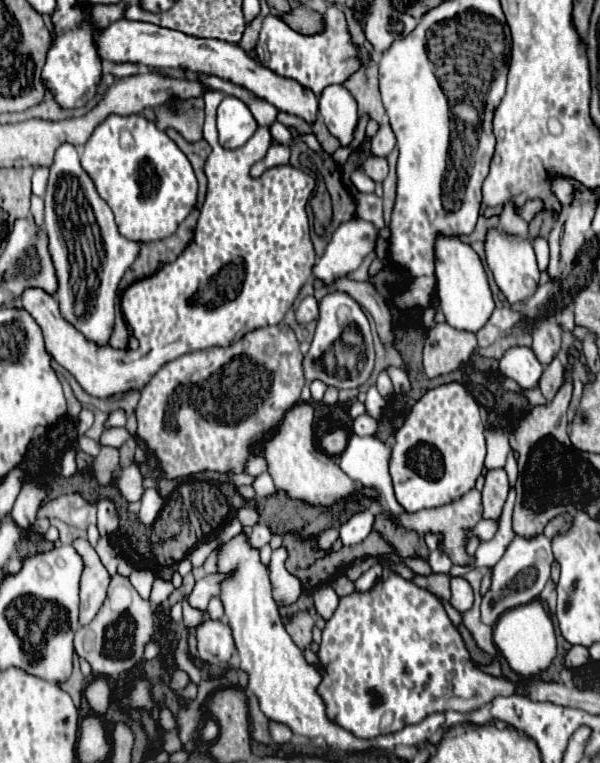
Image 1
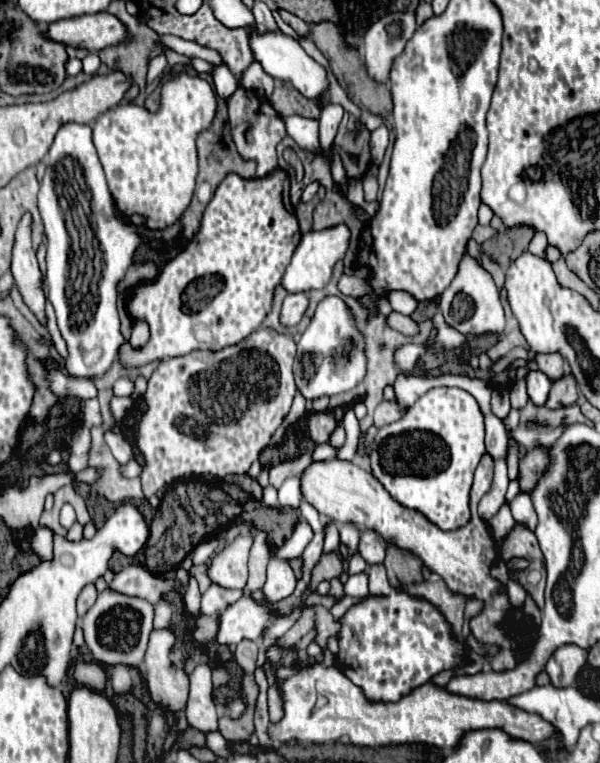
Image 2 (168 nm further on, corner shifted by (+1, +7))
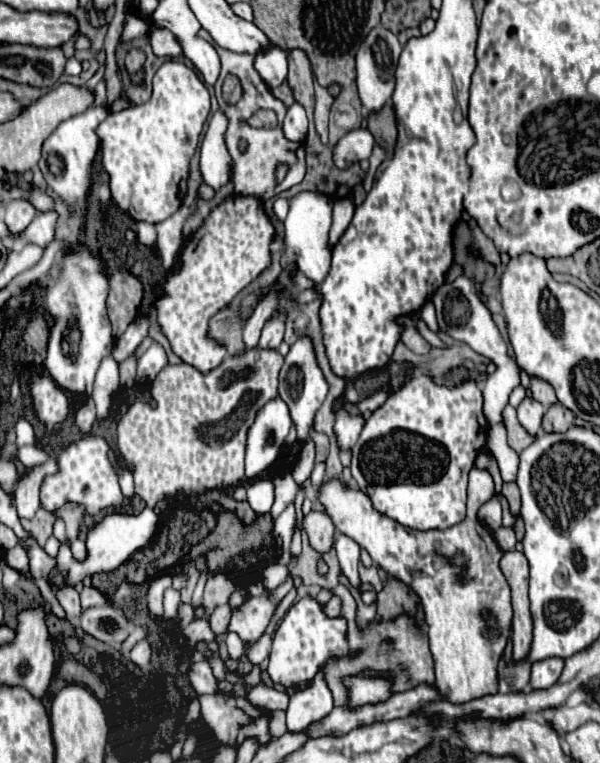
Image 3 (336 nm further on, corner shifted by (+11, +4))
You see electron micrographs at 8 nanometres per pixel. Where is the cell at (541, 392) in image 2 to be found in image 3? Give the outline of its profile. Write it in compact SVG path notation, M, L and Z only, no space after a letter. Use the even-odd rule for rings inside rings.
M525 398L519 408L517 408L517 416L519 416L519 422L521 426L533 436L537 438L541 434L541 418L545 414L545 406L539 404L537 400L533 398Z

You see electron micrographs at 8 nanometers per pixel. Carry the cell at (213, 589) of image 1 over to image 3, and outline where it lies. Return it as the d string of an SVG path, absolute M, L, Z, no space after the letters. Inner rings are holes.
M93 586L83 588L83 590L79 592L79 596L81 596L81 608L83 608L83 610L87 610L87 608L91 608L91 606L105 606L105 604L107 604L107 598L105 598L97 588L93 588Z

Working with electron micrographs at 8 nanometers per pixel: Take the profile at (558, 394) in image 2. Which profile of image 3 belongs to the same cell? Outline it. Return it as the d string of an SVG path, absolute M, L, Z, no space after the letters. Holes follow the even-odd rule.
M555 404L547 408L543 416L543 432L567 432L573 426L573 412L563 408L561 404Z

